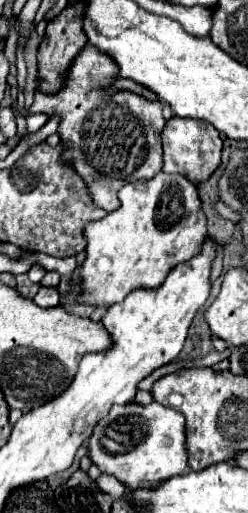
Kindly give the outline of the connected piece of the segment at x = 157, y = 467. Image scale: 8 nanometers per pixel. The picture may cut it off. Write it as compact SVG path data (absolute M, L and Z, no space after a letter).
M152 401L150 405L114 405L110 413L98 421L90 437L88 457L102 473L114 475L118 481L138 487L140 483L158 483L172 475L188 471L188 451L184 435L184 415Z

